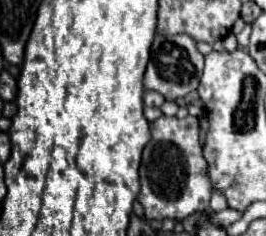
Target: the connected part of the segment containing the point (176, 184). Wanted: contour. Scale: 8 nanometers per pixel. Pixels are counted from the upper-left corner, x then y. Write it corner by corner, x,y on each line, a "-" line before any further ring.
161,116
151,122
153,136
143,150
143,162
139,168
141,192
137,198
145,208
145,220
183,220
191,214
209,210
213,186
207,176
207,162
203,158
199,132
199,118
193,116
187,116
183,120
175,116

